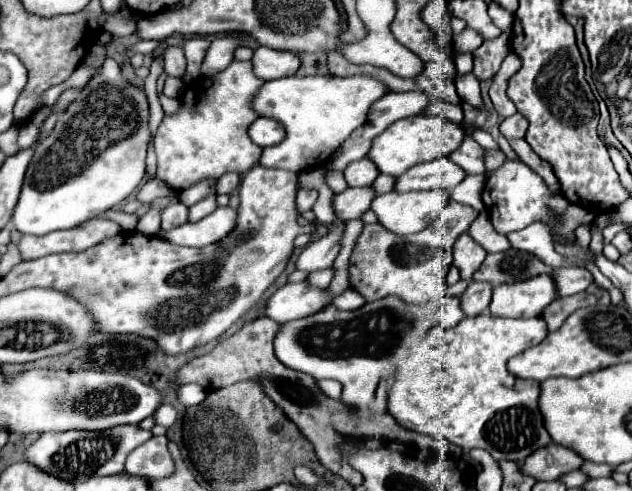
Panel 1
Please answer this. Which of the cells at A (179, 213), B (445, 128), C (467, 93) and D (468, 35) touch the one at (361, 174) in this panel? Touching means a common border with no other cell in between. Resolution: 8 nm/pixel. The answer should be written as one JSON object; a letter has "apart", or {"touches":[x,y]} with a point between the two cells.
{"A":"apart","B":{"touches":[373,163]},"C":"apart","D":"apart"}

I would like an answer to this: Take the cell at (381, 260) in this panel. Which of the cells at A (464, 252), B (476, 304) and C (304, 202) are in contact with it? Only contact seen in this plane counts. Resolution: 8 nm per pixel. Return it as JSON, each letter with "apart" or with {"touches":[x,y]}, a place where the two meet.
{"A":{"touches":[454,242]},"B":"apart","C":"apart"}

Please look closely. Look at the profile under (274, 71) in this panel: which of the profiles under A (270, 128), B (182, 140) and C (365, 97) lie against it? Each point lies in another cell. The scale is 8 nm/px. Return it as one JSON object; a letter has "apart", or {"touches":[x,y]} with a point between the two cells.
{"A":"apart","B":{"touches":[254,72]},"C":{"touches":[279,77]}}

